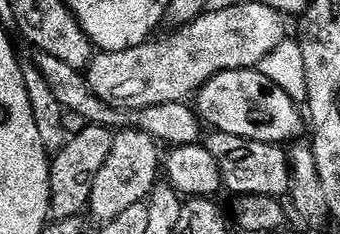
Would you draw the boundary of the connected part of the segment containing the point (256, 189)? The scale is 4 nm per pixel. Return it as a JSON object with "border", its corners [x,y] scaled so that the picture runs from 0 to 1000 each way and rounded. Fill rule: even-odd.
{"border":[[[621,560],[603,585],[600,628],[647,709],[656,808],[706,838],[838,842],[853,816],[853,688],[821,620],[741,607],[729,590],[694,590],[682,573]]]}

